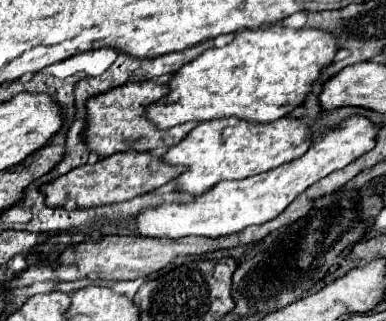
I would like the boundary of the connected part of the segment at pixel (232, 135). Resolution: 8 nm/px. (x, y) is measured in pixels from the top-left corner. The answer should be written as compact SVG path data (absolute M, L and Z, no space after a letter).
M224 118L198 124L180 144L164 154L164 162L186 166L188 170L176 180L180 192L200 196L220 180L242 180L262 174L284 162L296 160L310 148L312 130L302 118L278 118L268 124L248 124L248 120Z

